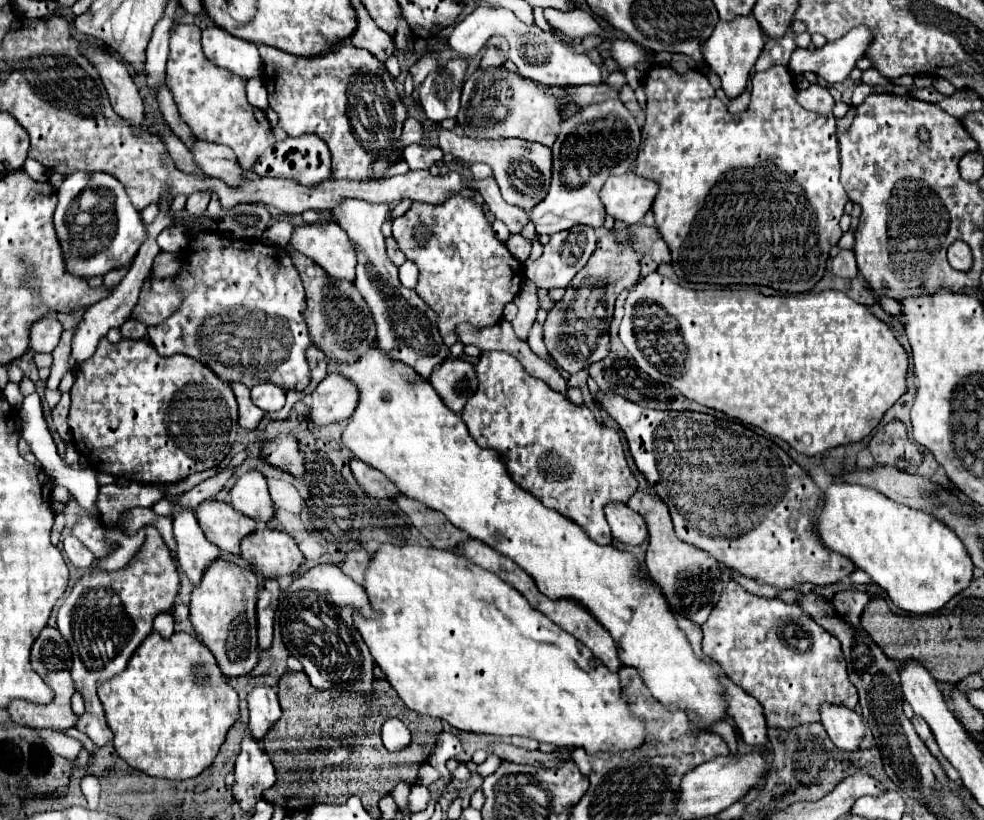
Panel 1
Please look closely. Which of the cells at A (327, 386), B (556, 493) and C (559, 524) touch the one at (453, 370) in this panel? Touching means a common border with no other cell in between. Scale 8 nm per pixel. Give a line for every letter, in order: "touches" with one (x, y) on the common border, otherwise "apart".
A: apart
B: touches (476, 389)
C: touches (442, 399)

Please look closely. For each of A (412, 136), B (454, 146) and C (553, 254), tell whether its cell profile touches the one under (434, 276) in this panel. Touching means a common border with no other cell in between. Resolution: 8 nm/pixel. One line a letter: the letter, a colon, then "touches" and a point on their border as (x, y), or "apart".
A: apart
B: apart
C: touches (523, 272)

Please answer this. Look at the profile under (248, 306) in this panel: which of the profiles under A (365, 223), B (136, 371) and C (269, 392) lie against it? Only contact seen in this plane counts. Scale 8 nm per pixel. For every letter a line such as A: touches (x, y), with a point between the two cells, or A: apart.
A: apart
B: touches (188, 356)
C: touches (259, 384)

